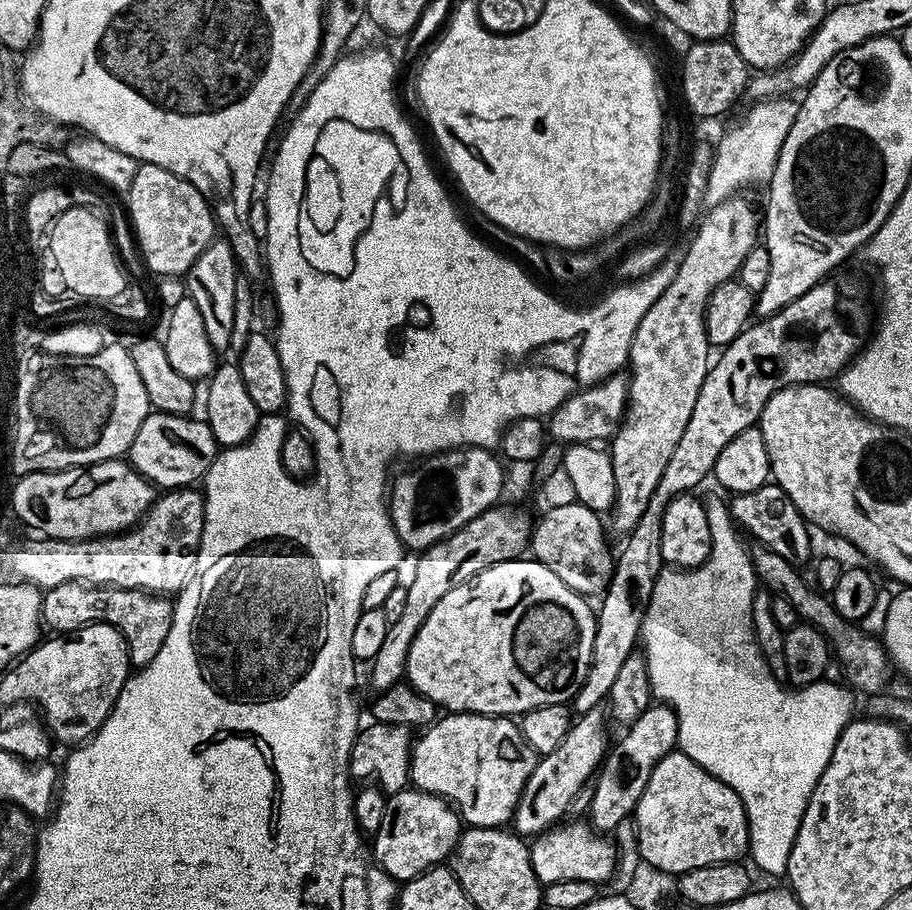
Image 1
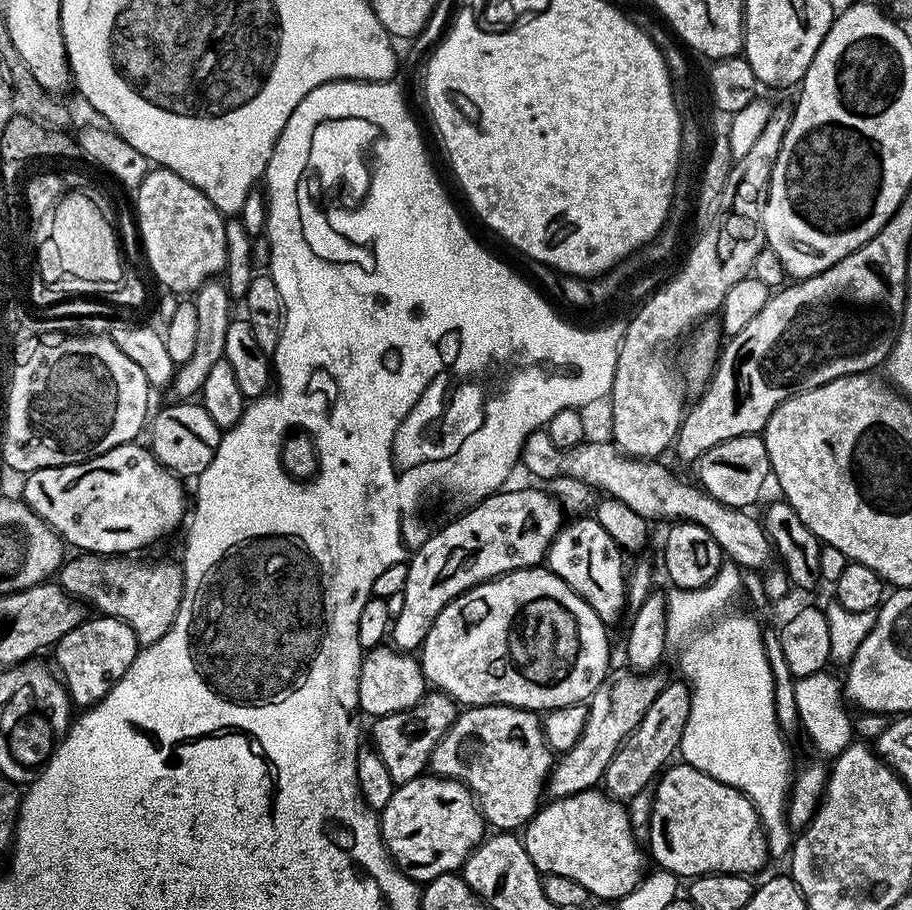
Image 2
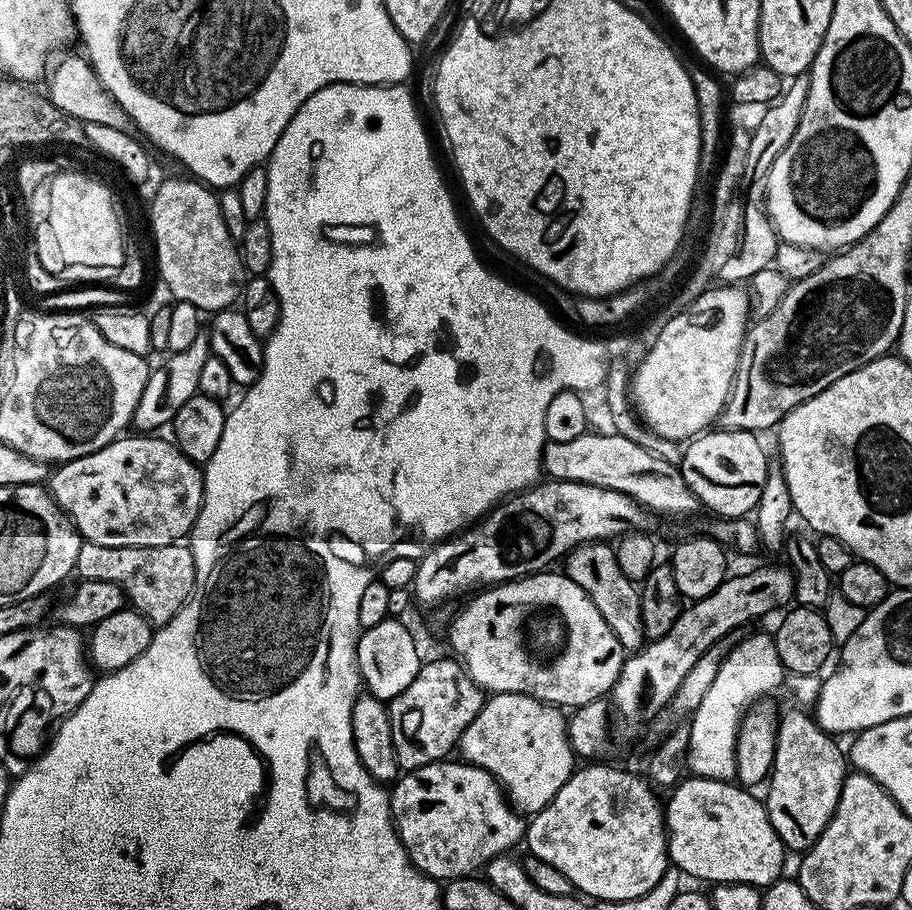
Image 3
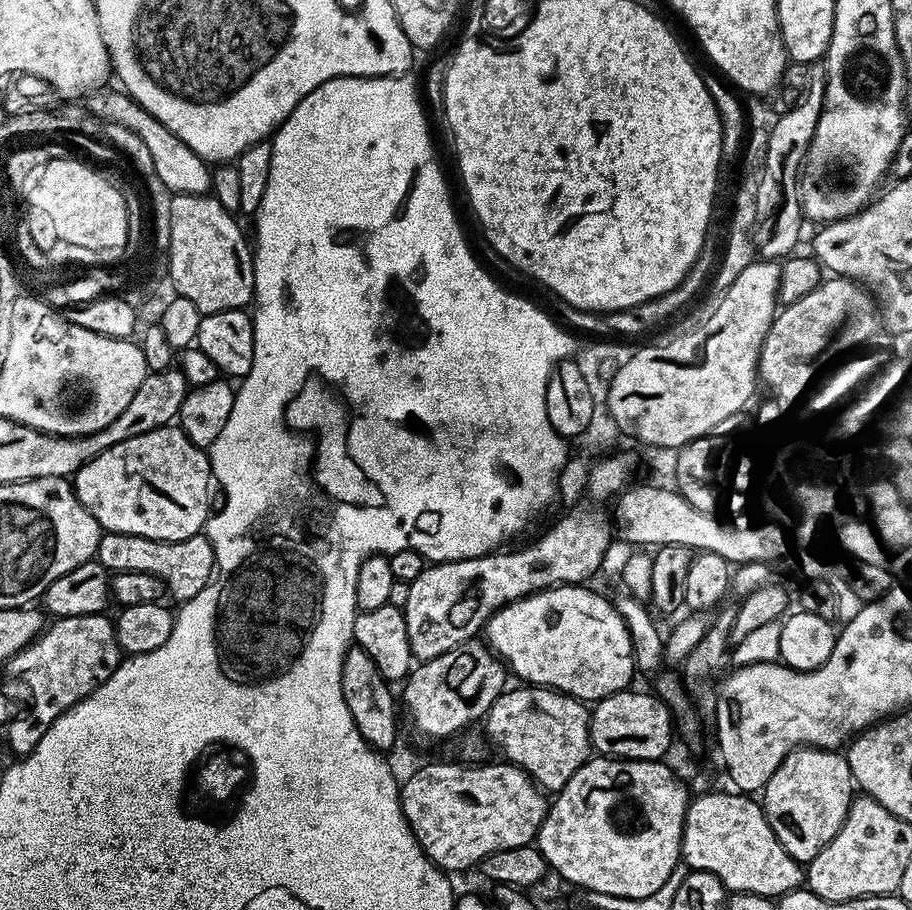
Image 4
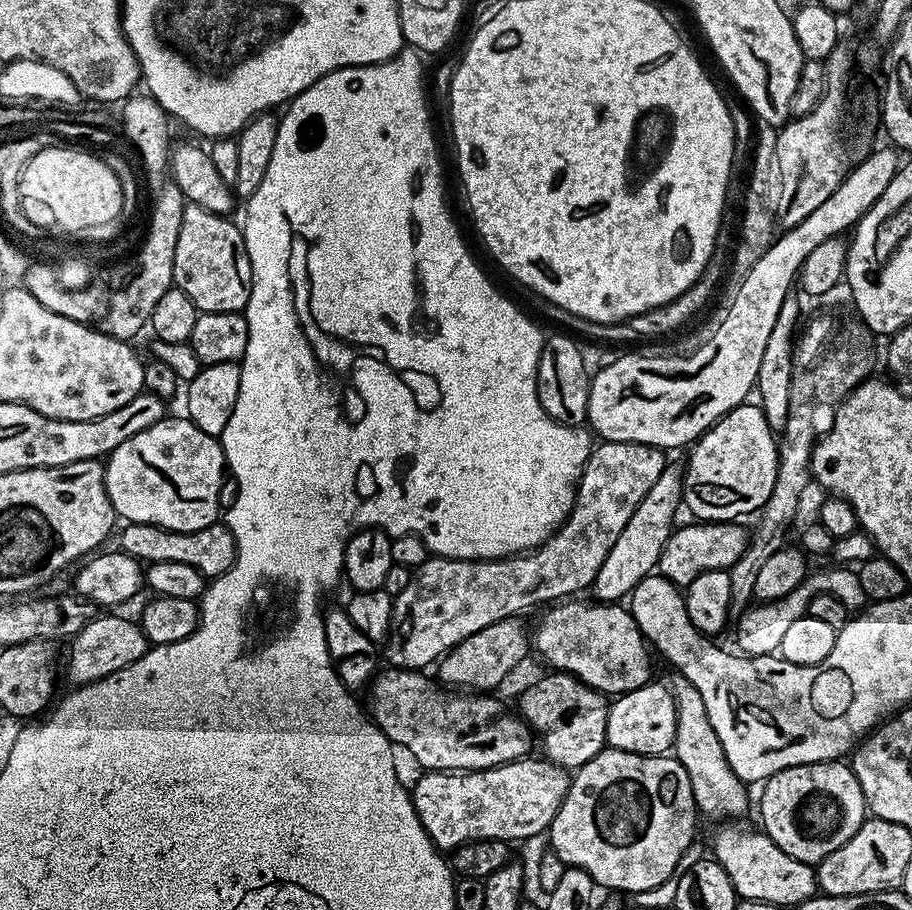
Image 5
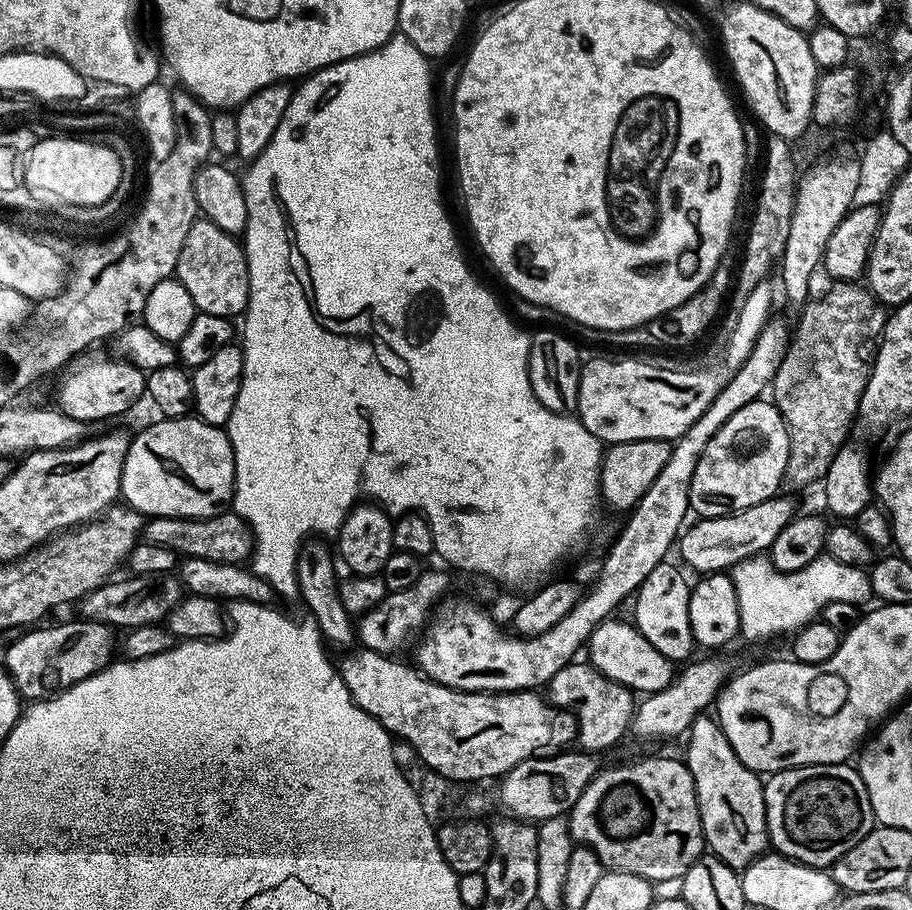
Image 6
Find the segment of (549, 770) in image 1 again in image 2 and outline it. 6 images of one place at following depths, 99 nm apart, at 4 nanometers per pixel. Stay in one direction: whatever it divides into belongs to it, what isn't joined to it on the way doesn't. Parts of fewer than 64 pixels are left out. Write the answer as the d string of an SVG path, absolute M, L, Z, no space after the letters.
M609 671L608 677L600 683L592 699L587 701L588 717L578 742L574 742L570 751L563 753L553 763L552 773L548 775L546 792L549 797L573 796L579 792L595 789L603 781L604 772L617 750L642 722L642 714L650 710L650 702L658 698L658 694L665 686L665 681L659 680L656 674L628 672Z

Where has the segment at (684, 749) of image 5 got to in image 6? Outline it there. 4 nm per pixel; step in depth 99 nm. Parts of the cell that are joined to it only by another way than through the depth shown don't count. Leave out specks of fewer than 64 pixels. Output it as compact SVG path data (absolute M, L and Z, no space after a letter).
M711 715L697 716L689 728L687 740L684 761L695 784L705 845L724 864L742 872L765 853L770 842L765 822L763 779L734 754L719 723Z

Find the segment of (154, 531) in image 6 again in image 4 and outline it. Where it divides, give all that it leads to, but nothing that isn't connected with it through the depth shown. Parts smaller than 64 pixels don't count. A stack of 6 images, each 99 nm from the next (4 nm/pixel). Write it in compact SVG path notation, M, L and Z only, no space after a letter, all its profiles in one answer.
M104 532L96 547L95 559L112 574L145 572L156 577L163 587L164 584L168 587L169 594L176 602L183 602L189 600L191 596L198 595L212 579L216 566L214 550L207 535L204 534L191 536L185 540L161 542L141 536Z

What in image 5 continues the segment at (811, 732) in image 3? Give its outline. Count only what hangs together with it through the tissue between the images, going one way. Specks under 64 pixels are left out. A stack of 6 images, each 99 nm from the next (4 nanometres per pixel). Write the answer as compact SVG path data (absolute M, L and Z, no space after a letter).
M825 760L823 764L803 764L787 768L763 781L762 788L764 793L760 796L760 820L764 823L764 835L771 838L786 854L790 854L790 858L804 864L815 866L834 854L838 846L850 842L850 838L858 834L866 819L862 786L851 767L844 762Z

